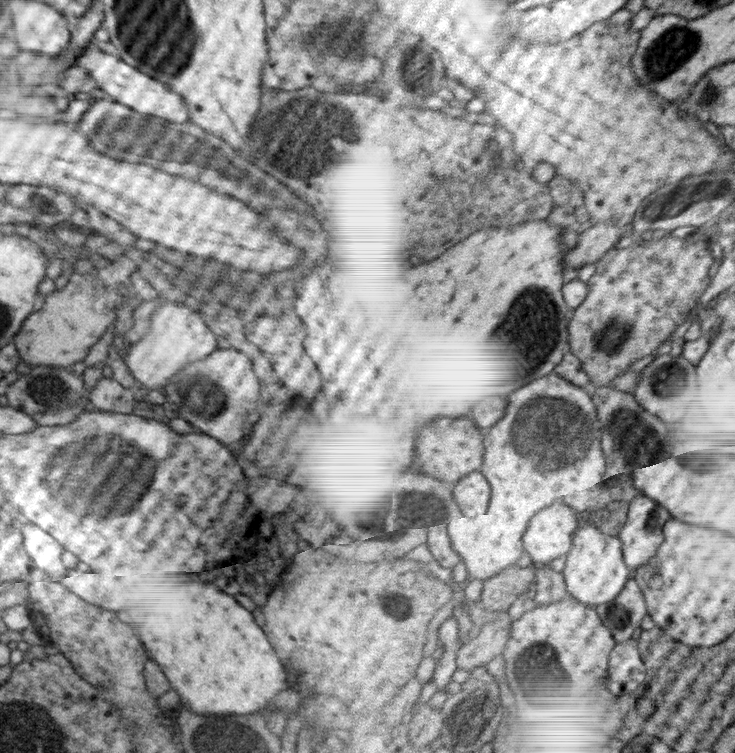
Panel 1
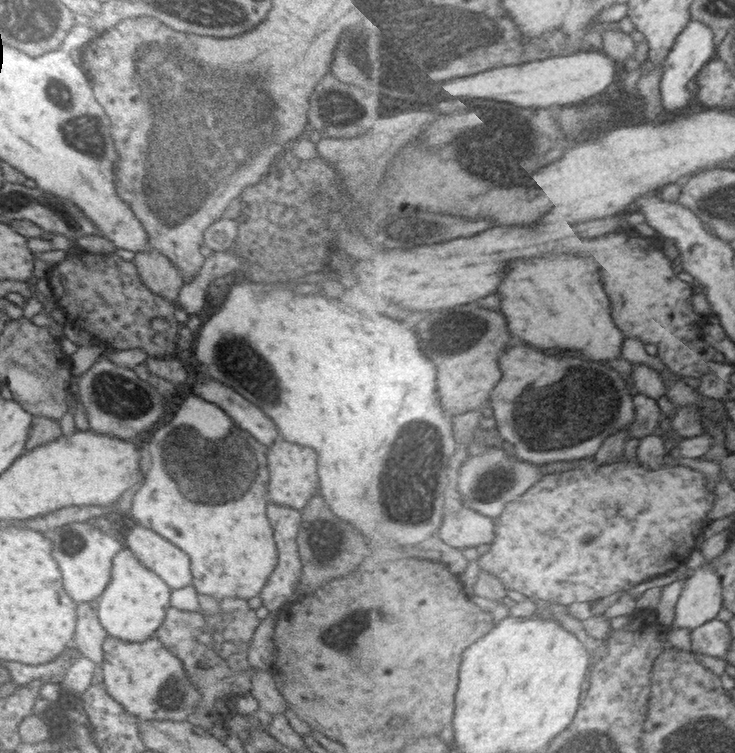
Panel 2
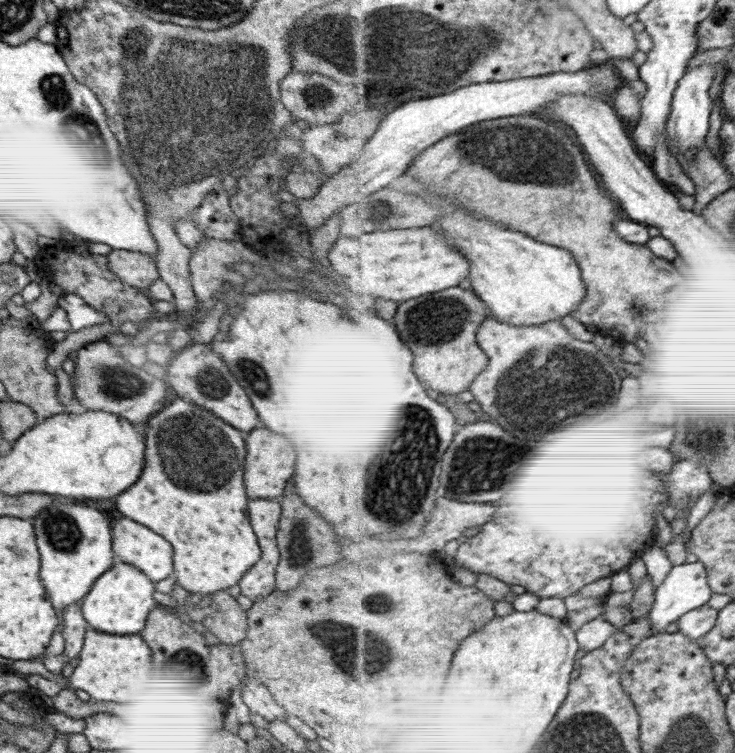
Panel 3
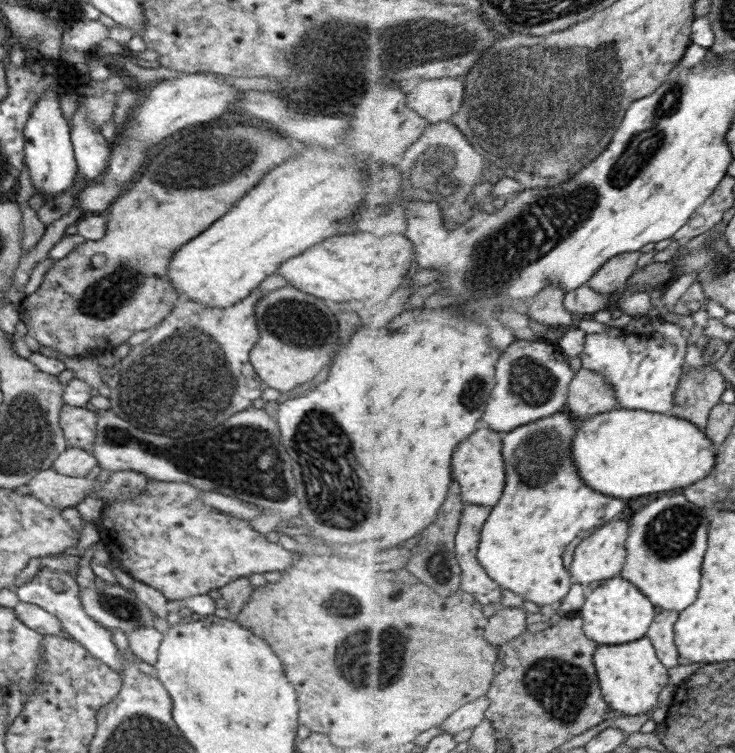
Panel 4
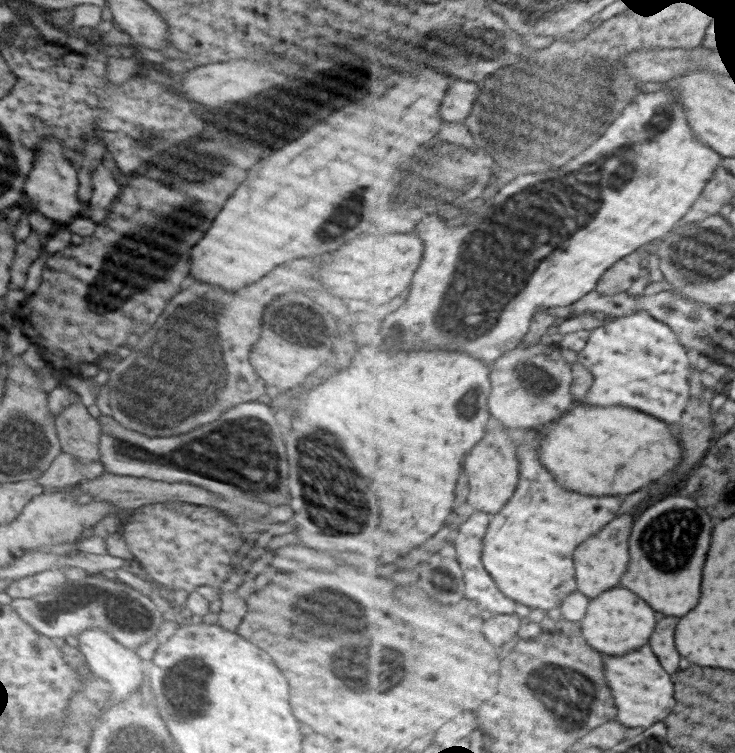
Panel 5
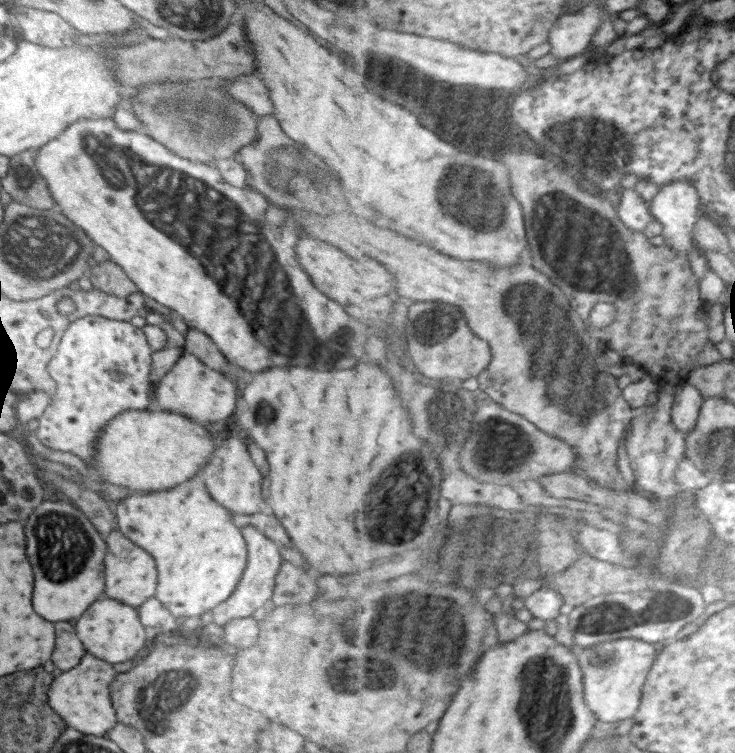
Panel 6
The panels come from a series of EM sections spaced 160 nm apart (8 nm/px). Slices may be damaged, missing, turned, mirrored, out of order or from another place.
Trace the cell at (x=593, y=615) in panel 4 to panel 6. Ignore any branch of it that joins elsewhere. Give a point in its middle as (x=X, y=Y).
(x=112, y=631)

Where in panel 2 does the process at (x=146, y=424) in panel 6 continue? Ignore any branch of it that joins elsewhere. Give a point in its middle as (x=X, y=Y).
(x=86, y=469)

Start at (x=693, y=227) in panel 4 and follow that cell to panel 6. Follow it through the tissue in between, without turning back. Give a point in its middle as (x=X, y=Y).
(x=22, y=183)

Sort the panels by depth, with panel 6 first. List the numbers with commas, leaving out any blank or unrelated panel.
6, 5, 4, 3, 2, 1

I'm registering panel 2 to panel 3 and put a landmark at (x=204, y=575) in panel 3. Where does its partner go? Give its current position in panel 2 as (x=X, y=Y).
(x=217, y=589)

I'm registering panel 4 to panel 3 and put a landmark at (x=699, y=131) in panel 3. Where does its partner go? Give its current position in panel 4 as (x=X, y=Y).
(x=35, y=131)

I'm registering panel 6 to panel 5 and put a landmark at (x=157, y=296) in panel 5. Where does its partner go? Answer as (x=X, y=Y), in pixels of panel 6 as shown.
(x=577, y=296)

